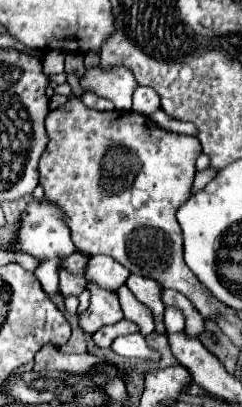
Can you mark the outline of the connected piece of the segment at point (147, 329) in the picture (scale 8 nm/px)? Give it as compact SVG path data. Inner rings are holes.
M121 286L121 288L117 290L117 296L119 296L119 302L121 302L121 306L123 306L125 318L137 322L137 326L141 328L141 334L143 334L143 336L151 334L153 328L155 328L155 326L153 326L153 314L151 314L151 310L149 310L145 304L141 304L141 302L133 296L133 292L131 292L127 286Z

